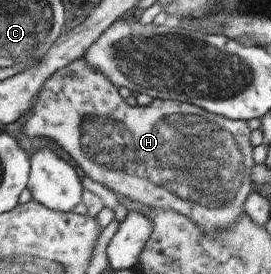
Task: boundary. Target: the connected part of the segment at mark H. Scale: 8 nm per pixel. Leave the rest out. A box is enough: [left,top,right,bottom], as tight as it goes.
[22,58,254,235]

